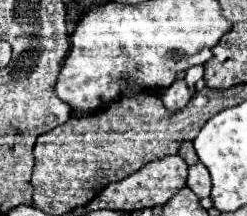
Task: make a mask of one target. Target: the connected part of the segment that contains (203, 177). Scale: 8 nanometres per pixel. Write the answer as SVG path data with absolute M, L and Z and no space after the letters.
M202 162L194 164L188 168L188 180L186 180L188 188L198 196L198 198L206 198L210 196L210 174L206 172L206 166Z

